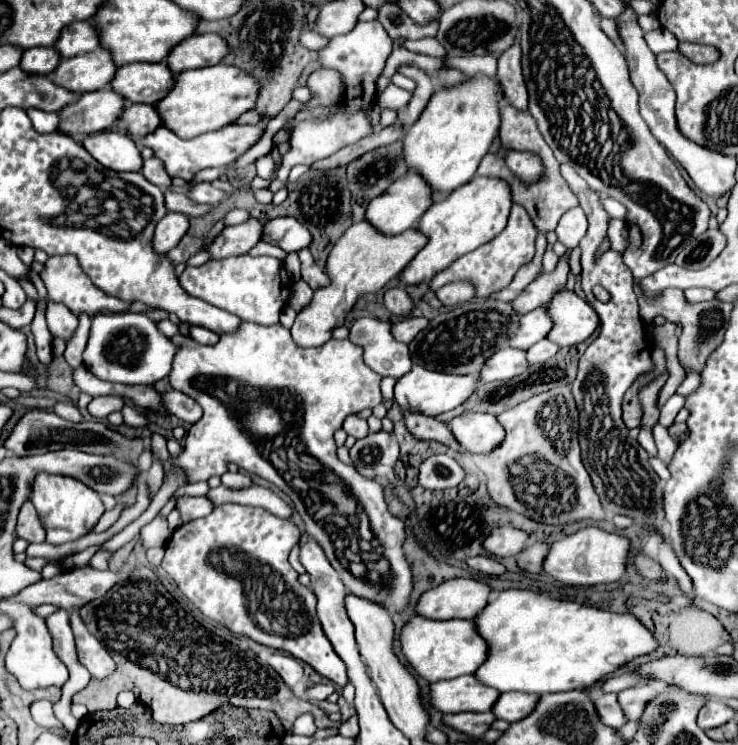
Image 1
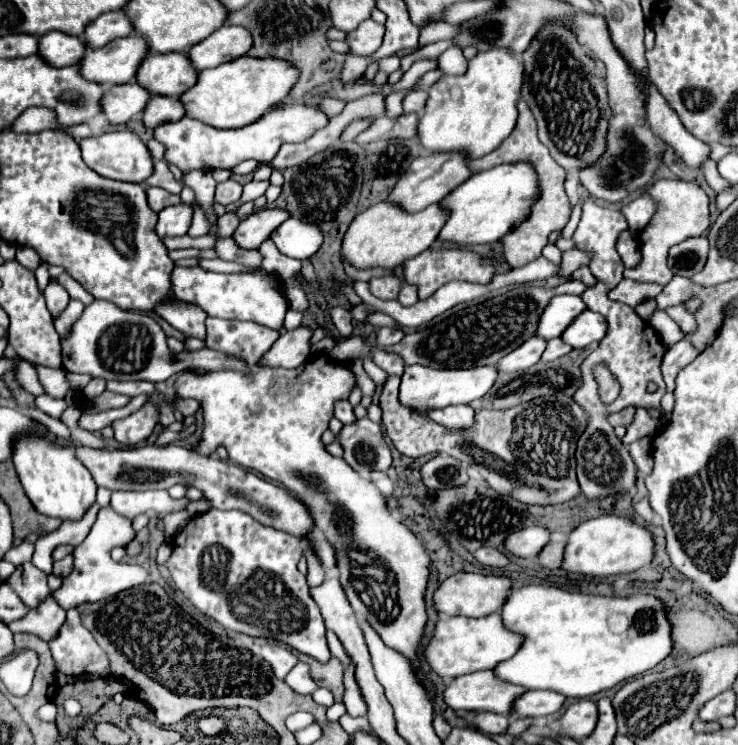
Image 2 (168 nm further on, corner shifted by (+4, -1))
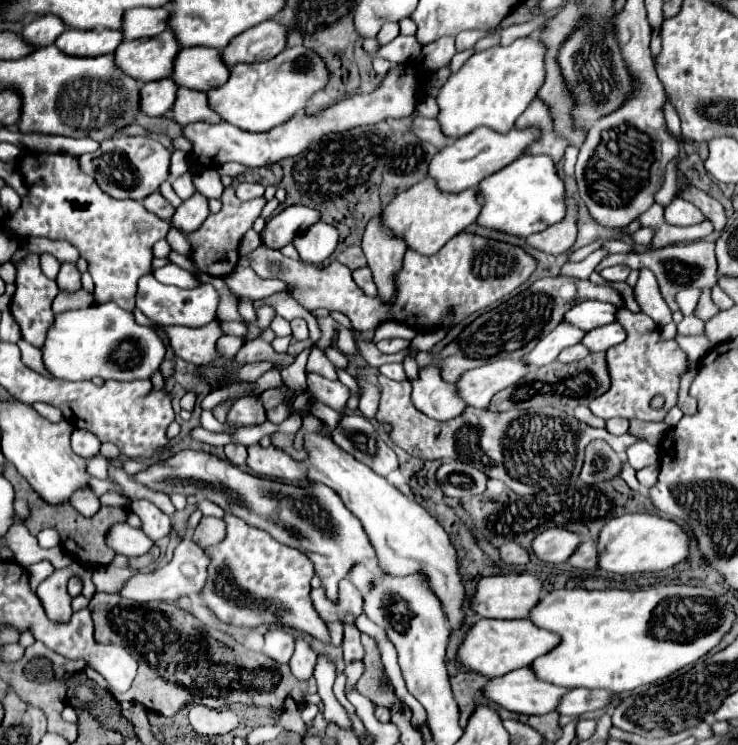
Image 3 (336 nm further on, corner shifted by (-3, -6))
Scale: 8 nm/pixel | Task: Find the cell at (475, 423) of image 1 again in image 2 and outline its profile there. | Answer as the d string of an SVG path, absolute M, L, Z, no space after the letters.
M448 406L436 412L428 412L428 416L452 430L466 430L476 424L476 412L472 406Z

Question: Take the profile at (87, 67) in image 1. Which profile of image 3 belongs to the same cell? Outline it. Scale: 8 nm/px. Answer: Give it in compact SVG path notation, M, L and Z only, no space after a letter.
M163 31L159 37L123 41L115 51L115 63L123 73L135 77L141 83L159 81L173 75L173 61L181 45L173 31Z

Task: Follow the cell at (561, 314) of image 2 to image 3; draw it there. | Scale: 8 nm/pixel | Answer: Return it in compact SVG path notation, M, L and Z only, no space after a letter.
M583 301L575 305L567 315L565 321L571 321L571 325L577 325L583 331L597 329L601 325L609 325L617 321L617 305L611 303L599 303L599 301Z

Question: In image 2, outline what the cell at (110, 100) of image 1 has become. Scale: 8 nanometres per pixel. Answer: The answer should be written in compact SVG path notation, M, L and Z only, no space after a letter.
M120 84L120 86L112 86L104 92L104 96L100 98L100 108L110 124L120 126L120 124L128 122L130 118L140 116L148 98L150 98L150 94L142 86Z

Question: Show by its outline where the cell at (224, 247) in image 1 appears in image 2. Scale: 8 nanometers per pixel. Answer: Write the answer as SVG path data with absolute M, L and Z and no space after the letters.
M262 208L246 216L240 226L234 232L234 240L240 248L254 250L258 248L264 240L270 238L270 234L284 222L288 220L288 212L282 212L278 208Z

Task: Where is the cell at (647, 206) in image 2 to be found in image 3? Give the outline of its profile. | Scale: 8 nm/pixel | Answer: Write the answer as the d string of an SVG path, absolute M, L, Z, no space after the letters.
M675 197L671 201L671 205L665 207L665 219L671 225L681 225L681 227L689 227L689 225L697 225L701 221L705 221L705 215L689 201Z

